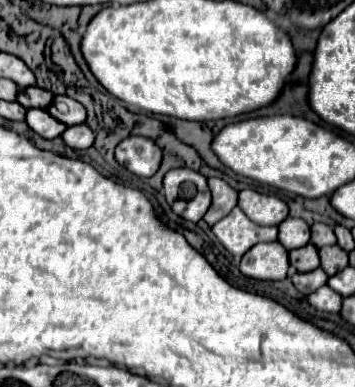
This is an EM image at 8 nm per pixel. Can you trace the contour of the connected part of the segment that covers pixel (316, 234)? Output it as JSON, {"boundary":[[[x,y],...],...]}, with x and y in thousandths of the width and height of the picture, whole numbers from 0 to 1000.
{"boundary":[[[882,576],[876,581],[876,628],[887,638],[915,638],[915,633],[944,633],[949,618],[944,618],[944,602],[927,581],[915,576]]]}

